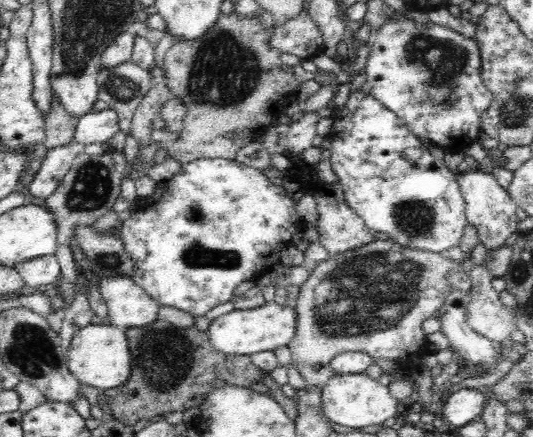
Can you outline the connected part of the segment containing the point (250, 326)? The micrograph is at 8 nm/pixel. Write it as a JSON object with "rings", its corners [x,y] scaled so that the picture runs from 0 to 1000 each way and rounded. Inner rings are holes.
{"rings":[[[499,691],[469,709],[437,707],[396,735],[388,762],[402,801],[430,812],[475,812],[514,803],[540,792],[557,760],[557,707],[552,700],[525,700],[516,691]]]}

